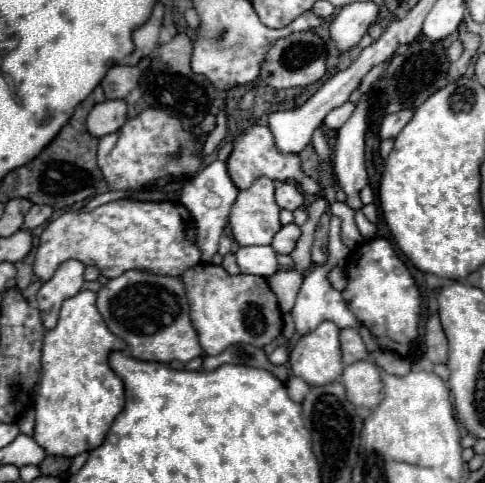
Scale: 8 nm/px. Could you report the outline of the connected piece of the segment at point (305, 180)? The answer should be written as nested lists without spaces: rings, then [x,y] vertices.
[[[250,125],[246,129],[246,133],[240,139],[234,141],[234,151],[232,151],[230,159],[228,159],[228,173],[232,175],[232,181],[236,183],[238,189],[250,187],[252,181],[258,179],[258,177],[268,177],[268,179],[274,179],[274,181],[296,179],[302,190],[309,195],[317,196],[322,191],[319,182],[306,176],[303,170],[300,169],[300,157],[298,155],[280,155],[276,151],[274,141],[272,141],[272,133],[264,125]]]

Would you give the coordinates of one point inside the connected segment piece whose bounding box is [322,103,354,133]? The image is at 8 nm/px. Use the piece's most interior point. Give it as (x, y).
(335, 119)

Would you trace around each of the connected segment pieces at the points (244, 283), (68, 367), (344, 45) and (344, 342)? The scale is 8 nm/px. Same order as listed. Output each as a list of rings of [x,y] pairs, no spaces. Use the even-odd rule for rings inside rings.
[[[200,263],[180,275],[190,305],[190,319],[206,355],[218,355],[232,343],[264,347],[282,331],[282,313],[264,277],[228,275],[222,265]]]
[[[80,291],[76,297],[70,297],[62,303],[58,325],[52,331],[46,331],[42,345],[42,379],[36,395],[36,427],[34,441],[44,447],[46,455],[74,459],[80,453],[90,453],[100,443],[104,443],[108,429],[112,427],[116,415],[124,409],[124,385],[122,379],[110,369],[108,355],[114,349],[126,349],[126,343],[112,335],[102,321],[102,315],[96,309],[96,293]]]
[[[374,1],[346,5],[330,25],[330,35],[336,41],[336,47],[340,51],[354,47],[366,35],[368,27],[378,19],[378,15],[380,7]]]
[[[358,327],[340,329],[340,345],[342,345],[342,359],[346,365],[368,359],[368,349],[364,347]]]

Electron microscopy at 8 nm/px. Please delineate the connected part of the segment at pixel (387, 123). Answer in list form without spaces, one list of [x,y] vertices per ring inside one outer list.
[[[400,109],[398,113],[388,113],[382,123],[380,123],[380,137],[386,139],[386,137],[396,137],[404,125],[412,119],[414,115],[414,109]]]

